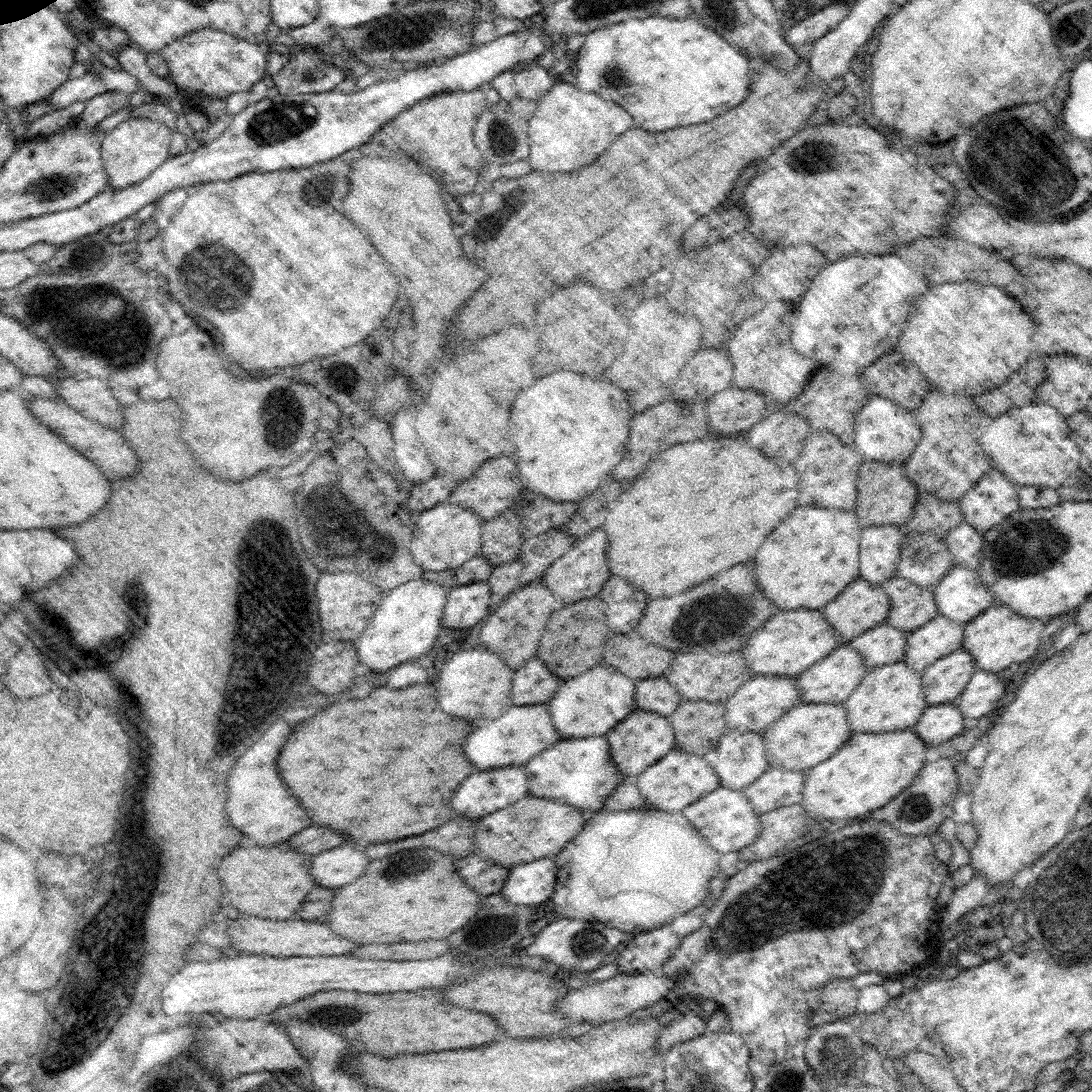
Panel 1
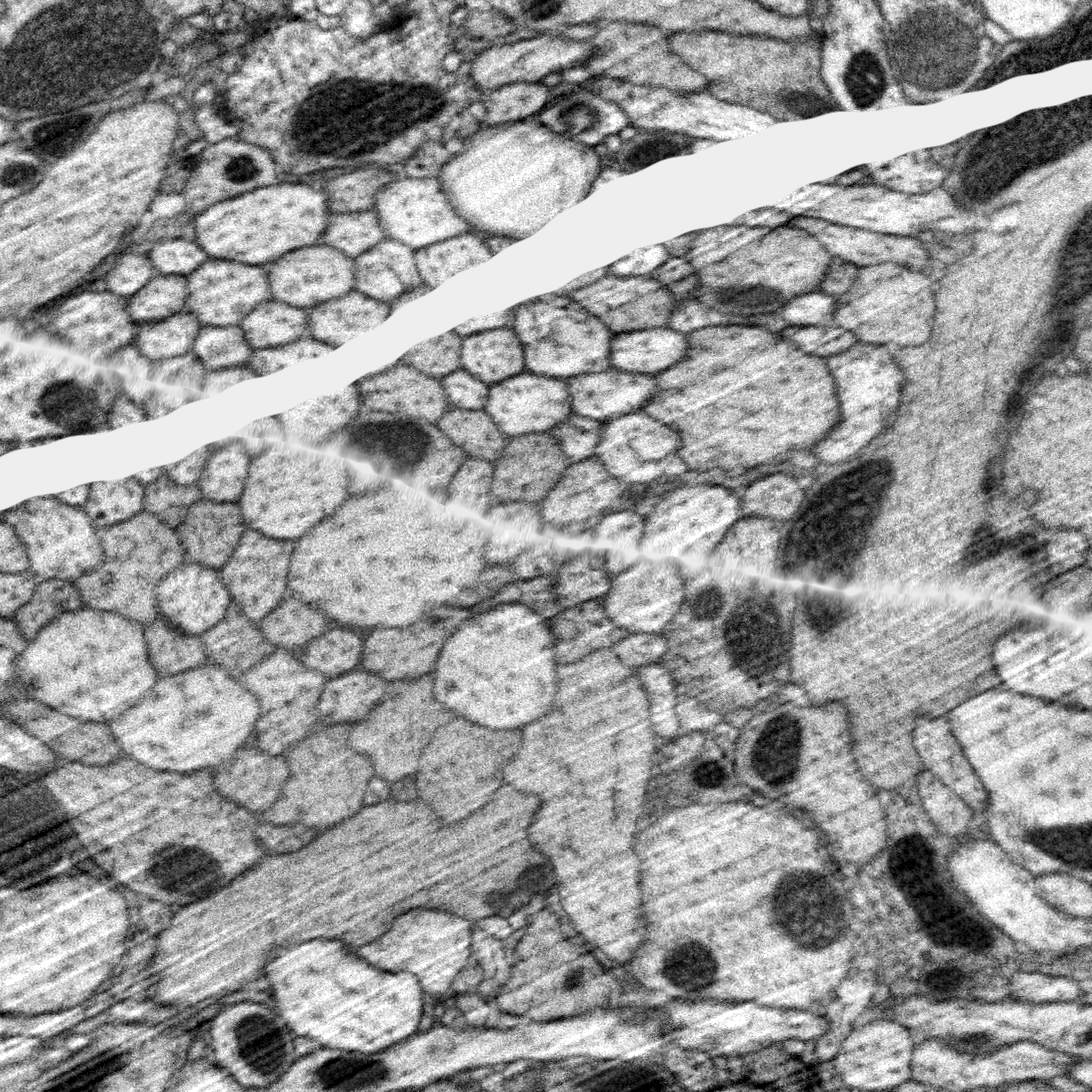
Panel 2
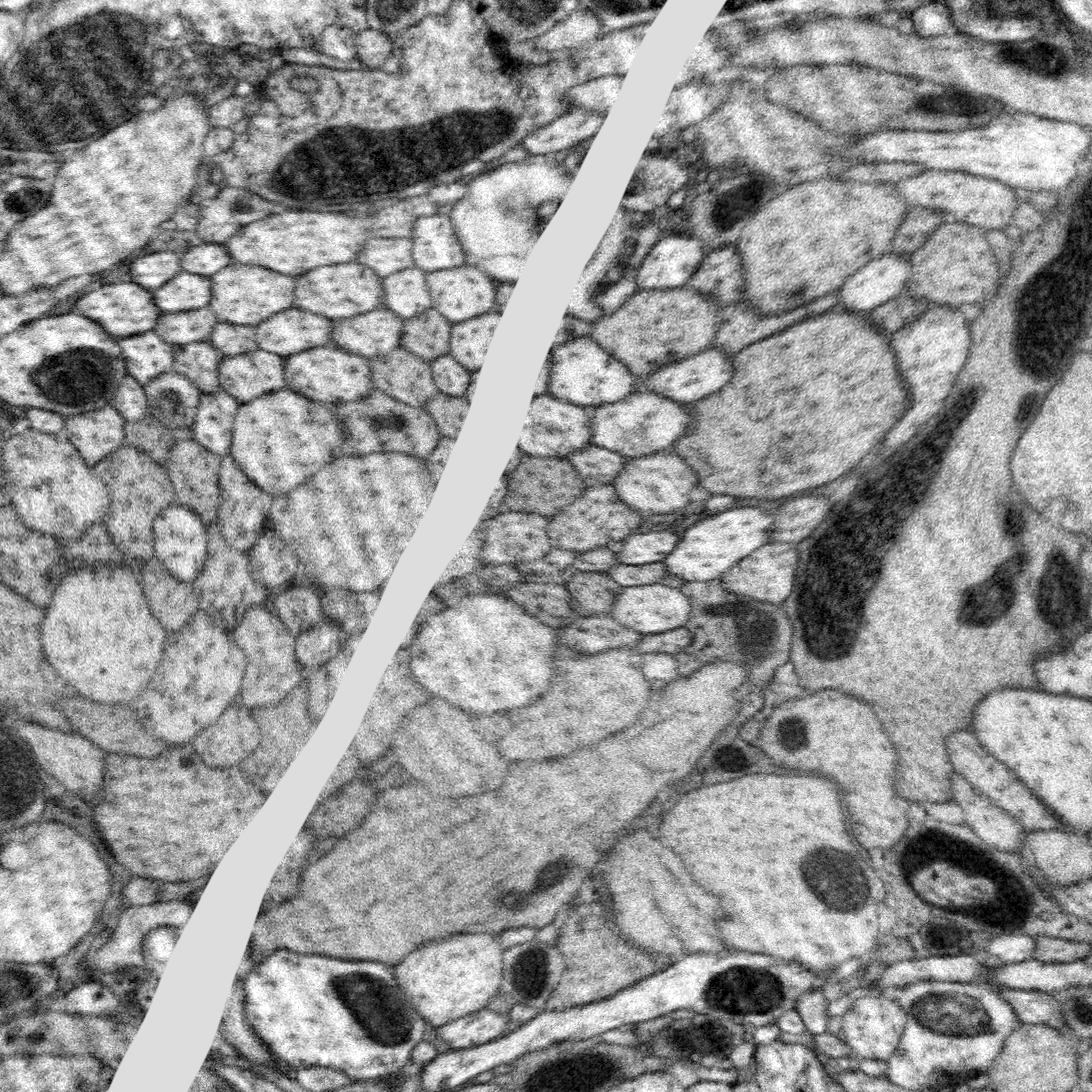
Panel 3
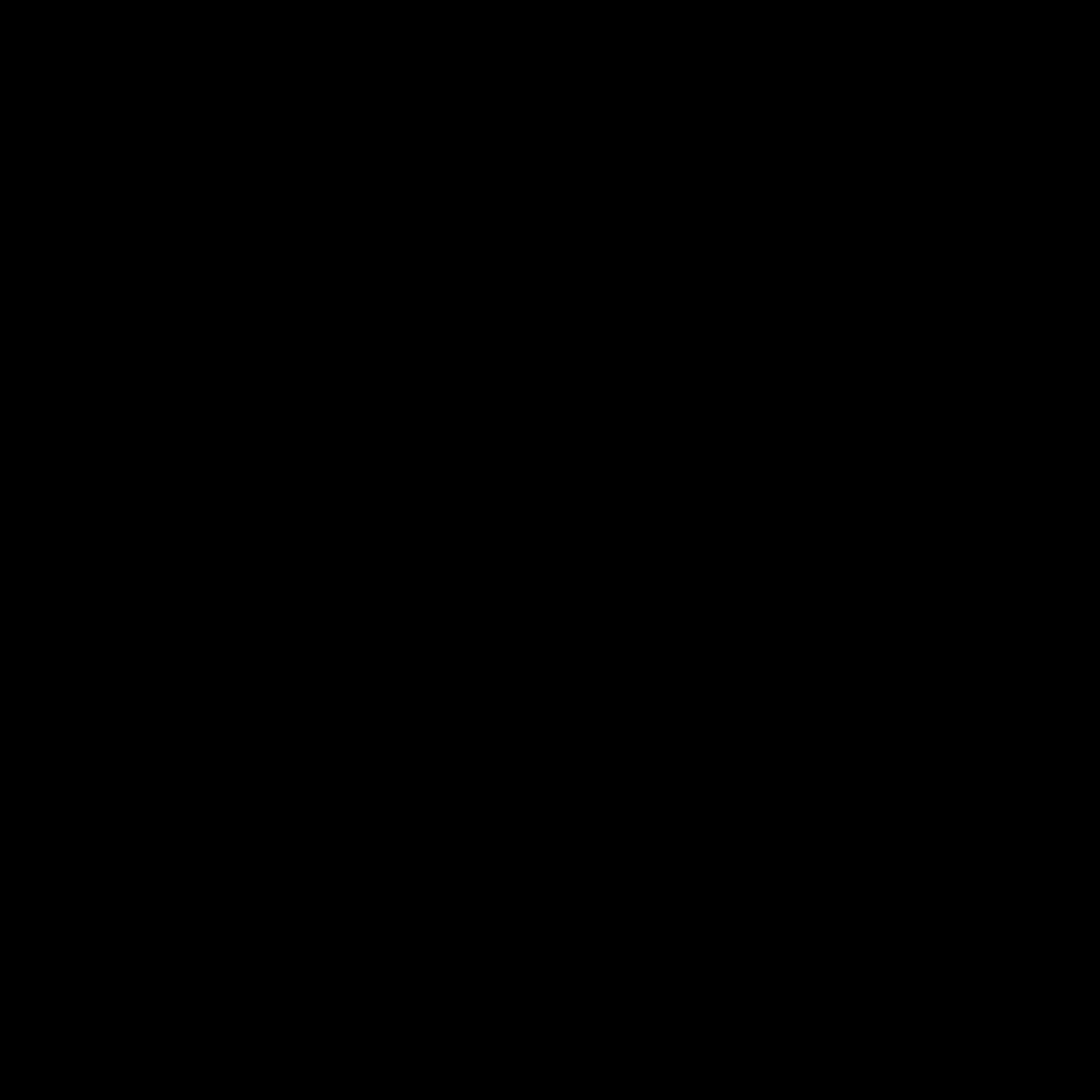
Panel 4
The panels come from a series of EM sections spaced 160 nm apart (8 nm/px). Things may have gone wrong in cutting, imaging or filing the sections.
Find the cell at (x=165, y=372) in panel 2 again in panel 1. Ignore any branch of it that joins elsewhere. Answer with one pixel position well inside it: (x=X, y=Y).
(x=911, y=605)

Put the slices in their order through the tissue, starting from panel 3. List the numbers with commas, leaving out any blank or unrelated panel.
3, 1, 2

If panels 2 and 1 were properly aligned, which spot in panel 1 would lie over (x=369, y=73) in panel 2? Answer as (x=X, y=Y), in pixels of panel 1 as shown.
(x=815, y=941)

